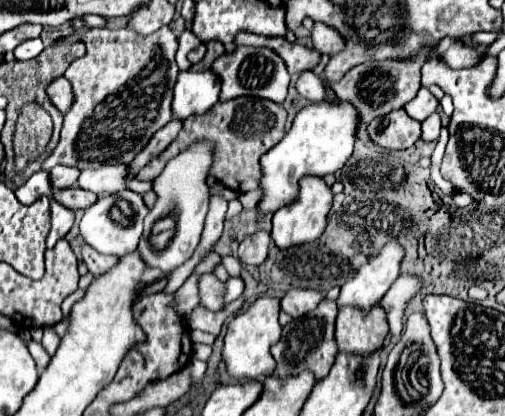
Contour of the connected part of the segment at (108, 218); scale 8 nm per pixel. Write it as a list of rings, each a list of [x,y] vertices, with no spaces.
[[[124,189],[114,195],[100,197],[94,205],[86,209],[80,221],[80,235],[88,245],[92,245],[100,253],[126,255],[130,251],[136,251],[138,239],[142,235],[142,221],[146,215],[148,215],[148,207],[144,205],[144,199],[140,197],[140,193]]]

